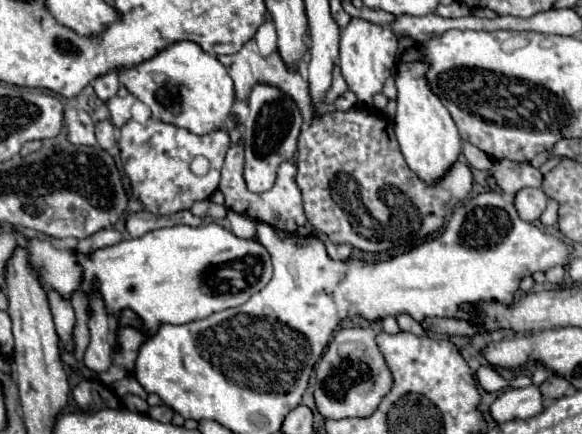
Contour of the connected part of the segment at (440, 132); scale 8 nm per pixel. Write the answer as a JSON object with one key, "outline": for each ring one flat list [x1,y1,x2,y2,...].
{"outline":[[400,39,400,53,394,67,398,87,394,133,408,167,420,177,420,181,424,181,426,185,434,185,442,177,446,177,446,173,458,161,462,139,452,117,448,115,448,109,440,103,440,99,436,99,436,95,432,95,432,91,428,91,428,83,424,83,424,71,428,71,428,65,418,61,420,53,422,49,418,43,412,43,412,39]]}

